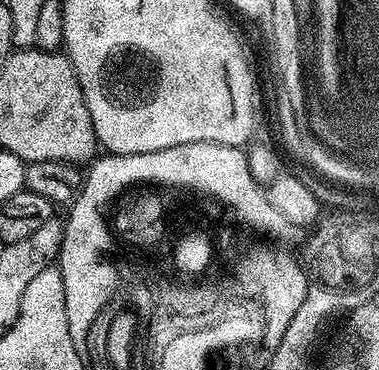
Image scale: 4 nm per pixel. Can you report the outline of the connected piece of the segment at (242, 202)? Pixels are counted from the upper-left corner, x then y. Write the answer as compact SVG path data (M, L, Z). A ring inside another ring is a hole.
M192 142L172 146L164 150L156 150L148 154L128 154L127 156L115 156L113 154L102 154L89 165L85 173L82 188L69 205L70 217L65 217L62 230L62 245L58 251L56 266L64 278L64 310L68 313L68 335L72 337L72 345L76 346L78 352L84 350L85 331L90 324L90 319L102 305L102 300L108 294L101 288L106 282L106 266L100 263L100 250L108 247L109 230L111 225L104 222L104 202L109 197L115 196L119 188L130 180L174 180L174 184L198 184L206 192L218 192L222 200L228 203L230 208L235 208L236 214L244 217L248 222L248 228L254 232L270 232L273 228L283 227L284 221L278 212L268 204L264 191L254 180L249 170L249 158L242 148L224 146L216 142Z

